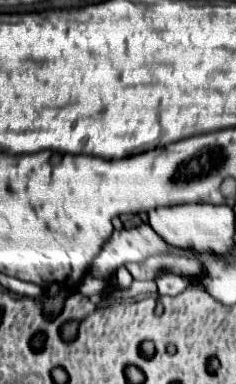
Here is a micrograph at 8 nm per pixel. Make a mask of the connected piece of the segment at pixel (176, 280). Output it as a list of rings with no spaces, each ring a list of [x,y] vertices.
[[[169,271],[161,273],[155,281],[159,287],[159,295],[176,296],[191,285],[191,281],[187,277],[181,277],[181,275],[175,275]]]

